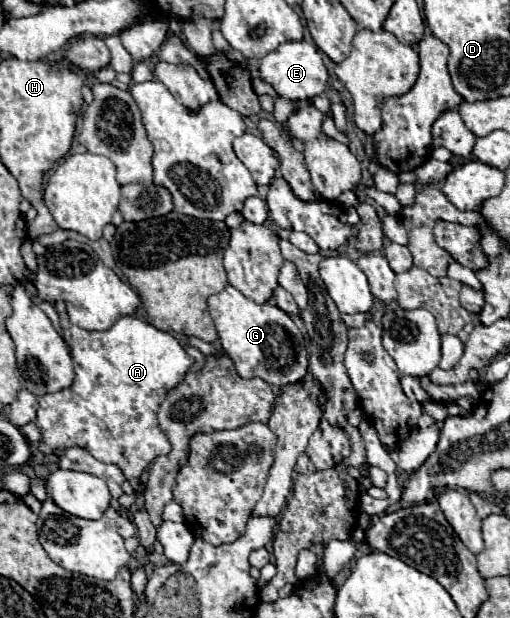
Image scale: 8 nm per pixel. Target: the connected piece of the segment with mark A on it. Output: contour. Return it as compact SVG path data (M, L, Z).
M55 302L55 310L59 314L59 322L61 322L65 340L71 346L75 382L67 390L61 390L55 394L45 394L39 400L37 426L39 426L43 438L37 444L37 448L43 450L45 454L51 454L51 450L55 450L55 448L71 448L71 446L85 448L97 460L119 466L121 472L125 474L127 482L133 486L133 490L141 492L141 480L139 480L141 472L147 468L149 462L153 462L155 456L171 452L171 444L165 438L165 434L161 432L159 422L157 422L159 404L163 402L167 392L185 378L187 370L193 364L193 358L189 358L185 354L183 346L169 332L157 330L155 326L151 326L139 318L123 316L105 332L87 332L69 322L63 302Z

